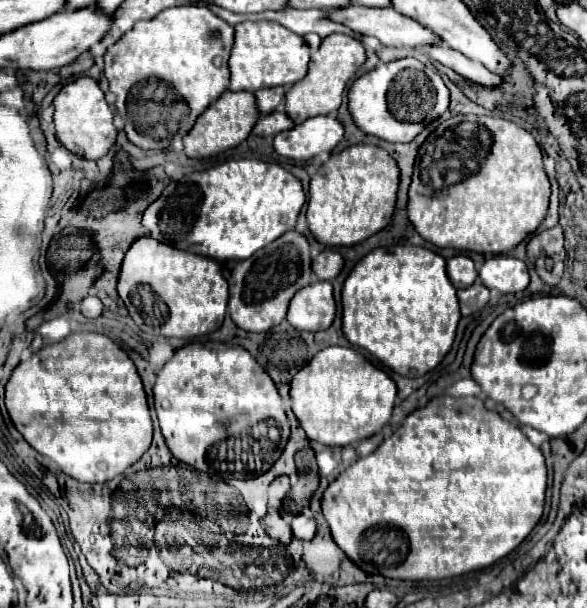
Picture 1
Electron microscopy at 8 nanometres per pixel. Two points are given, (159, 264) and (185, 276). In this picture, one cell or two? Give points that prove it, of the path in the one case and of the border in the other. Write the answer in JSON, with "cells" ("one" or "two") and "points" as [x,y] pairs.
{"cells":"one","points":[[169,272]]}

